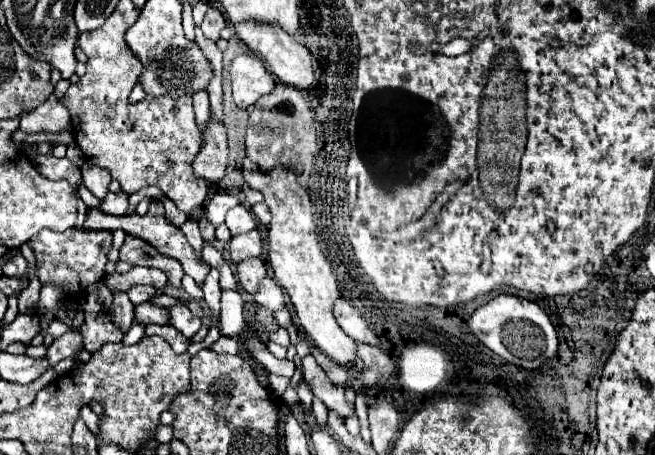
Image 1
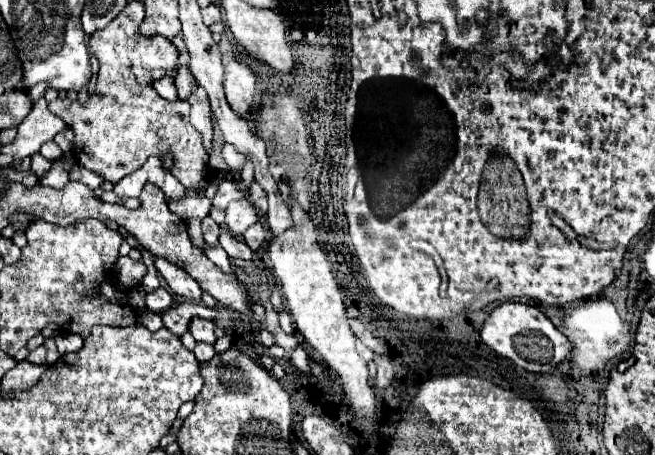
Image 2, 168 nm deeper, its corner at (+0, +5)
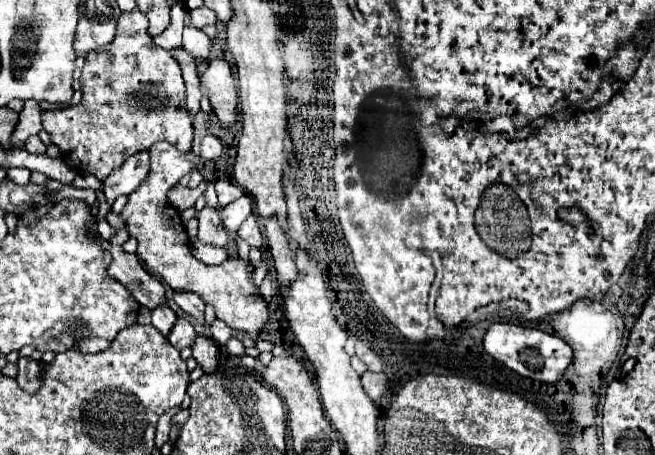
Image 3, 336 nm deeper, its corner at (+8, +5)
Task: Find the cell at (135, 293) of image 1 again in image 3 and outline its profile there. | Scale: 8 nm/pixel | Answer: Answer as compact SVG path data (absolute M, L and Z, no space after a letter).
M162 305L152 311L152 325L166 337L170 333L170 327L174 327L176 315L168 305Z

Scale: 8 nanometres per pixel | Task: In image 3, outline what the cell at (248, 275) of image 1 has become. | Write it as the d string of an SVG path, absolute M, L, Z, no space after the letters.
M204 207L202 211L198 211L198 239L208 243L208 245L216 245L216 247L226 247L228 243L228 233L224 231L222 219L218 209L212 207Z

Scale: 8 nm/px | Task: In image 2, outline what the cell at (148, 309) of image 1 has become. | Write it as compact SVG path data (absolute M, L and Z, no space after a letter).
M184 301L184 303L174 303L174 307L170 307L170 311L162 311L160 317L164 319L166 329L170 329L174 335L182 335L188 329L192 317L214 319L216 311L194 301Z

